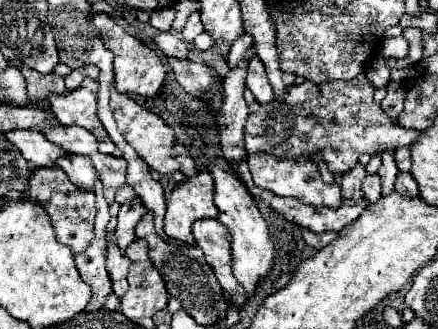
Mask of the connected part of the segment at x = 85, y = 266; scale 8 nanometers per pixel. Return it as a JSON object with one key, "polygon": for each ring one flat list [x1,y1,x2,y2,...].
{"polygon":[[96,179,96,237,92,241,92,245,76,255,76,267,78,273,82,275,82,279,92,287,92,299,88,303,88,311,96,311,104,305,108,293,112,293,112,285,110,285,110,277,106,273,104,261,106,261,106,225,110,221,110,205,104,201,102,197,102,185]]}

